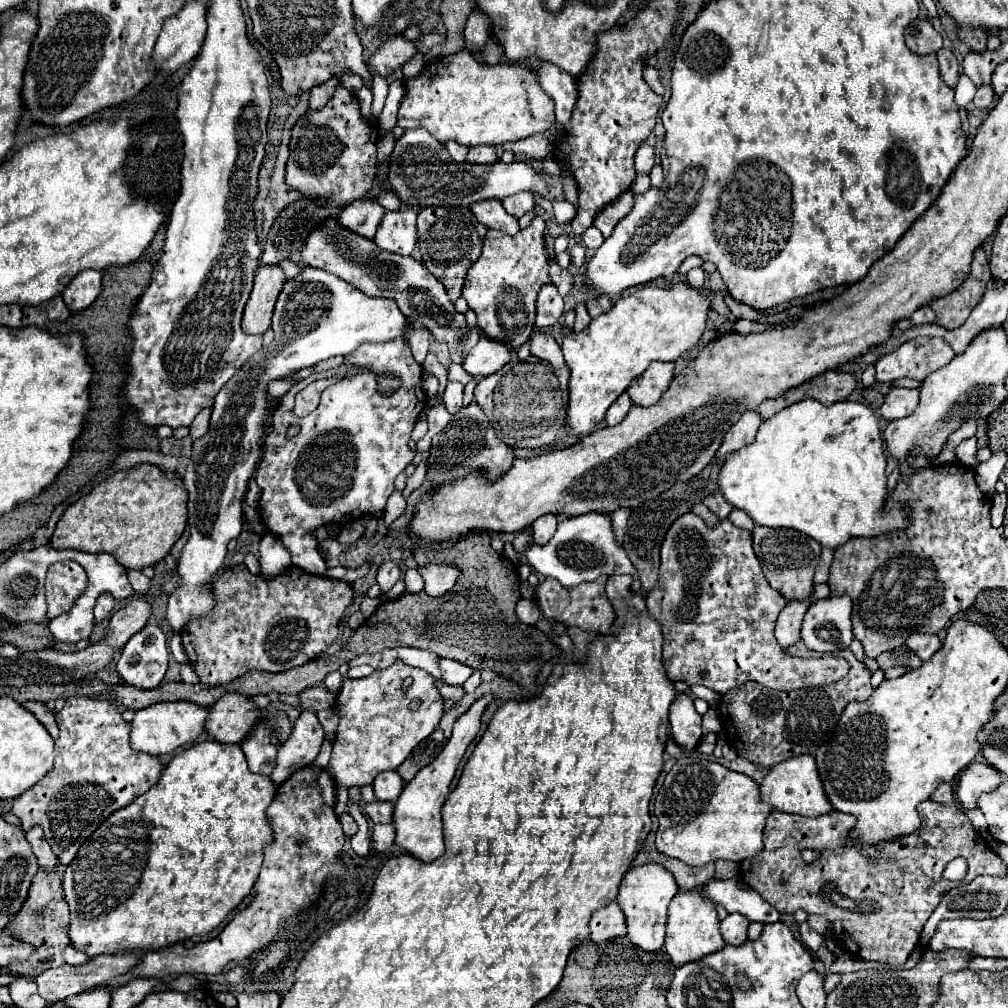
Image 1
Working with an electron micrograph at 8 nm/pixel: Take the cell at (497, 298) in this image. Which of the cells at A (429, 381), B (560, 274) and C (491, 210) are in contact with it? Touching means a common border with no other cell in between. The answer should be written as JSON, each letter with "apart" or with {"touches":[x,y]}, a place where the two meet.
{"A":"apart","B":{"touches":[548,271]},"C":{"touches":[504,232]}}

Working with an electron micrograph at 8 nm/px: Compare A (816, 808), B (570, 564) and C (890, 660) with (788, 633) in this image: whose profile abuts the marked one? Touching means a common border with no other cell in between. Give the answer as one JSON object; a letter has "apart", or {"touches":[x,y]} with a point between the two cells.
{"A":"apart","B":"apart","C":"apart"}

